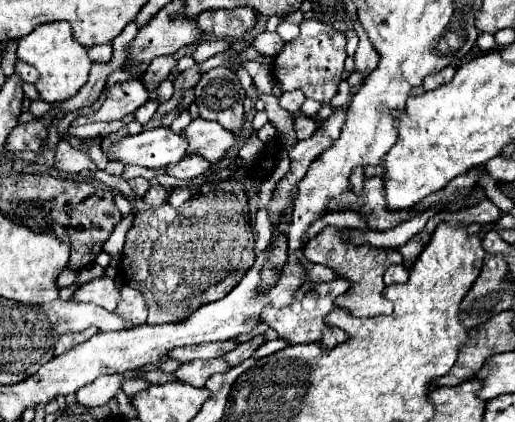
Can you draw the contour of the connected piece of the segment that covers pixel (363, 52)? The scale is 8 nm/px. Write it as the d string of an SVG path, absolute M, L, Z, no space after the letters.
M356 19L356 23L354 23L354 31L356 31L358 37L360 37L360 45L358 45L356 55L354 55L356 71L360 71L360 73L364 73L364 75L370 75L370 73L376 69L376 65L378 65L378 61L380 61L380 55L376 53L374 45L368 41L368 37L366 37L366 33L364 33L364 29L362 29L362 25L360 25L358 19Z

